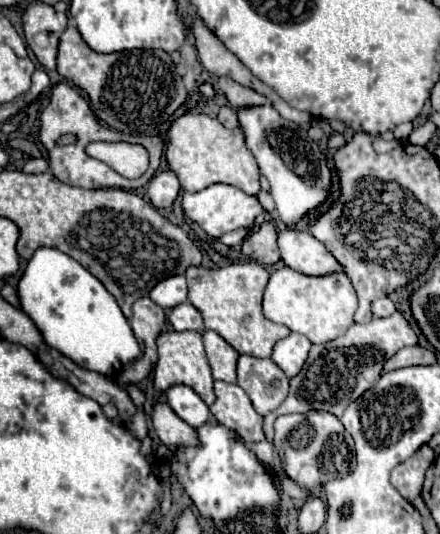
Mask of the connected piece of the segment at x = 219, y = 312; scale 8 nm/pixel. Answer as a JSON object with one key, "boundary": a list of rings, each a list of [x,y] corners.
{"boundary":[[[245,261],[231,263],[231,266],[223,266],[217,270],[191,266],[185,276],[189,284],[189,302],[201,312],[205,322],[203,330],[217,332],[239,354],[269,358],[275,342],[291,334],[287,326],[267,320],[261,312],[261,298],[269,280],[269,272],[261,264]]]}

